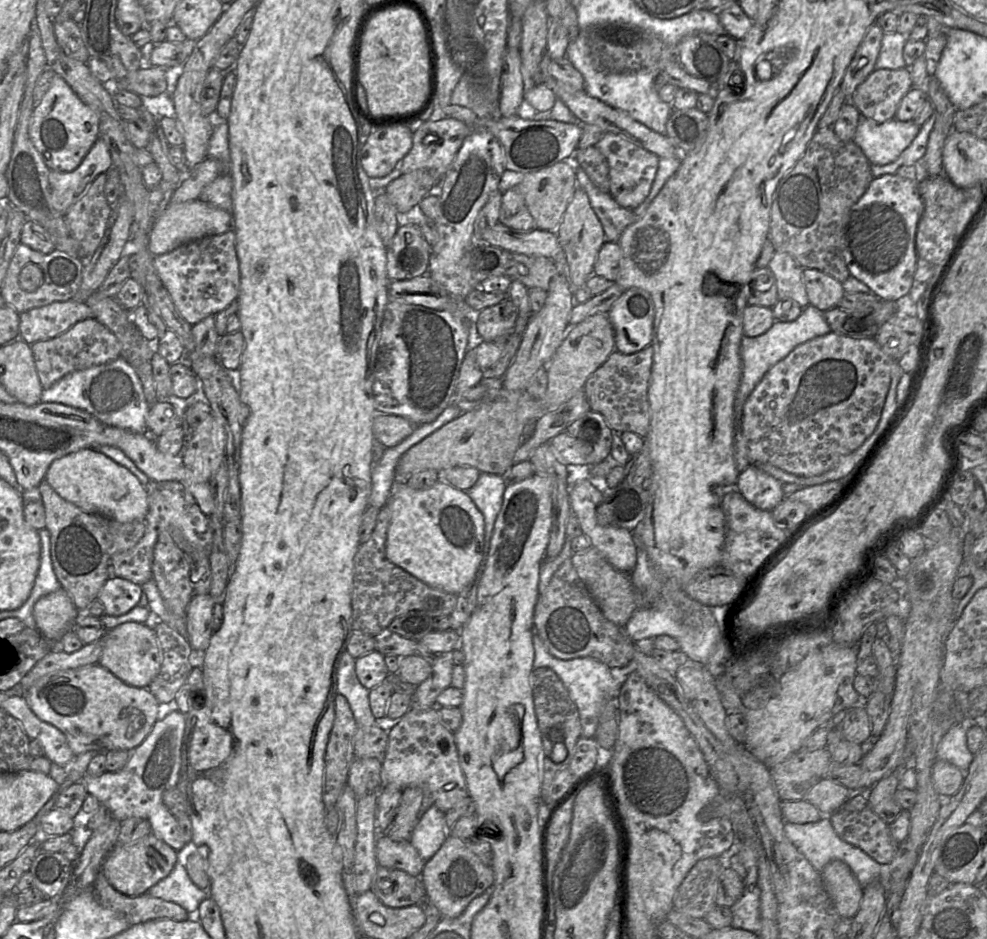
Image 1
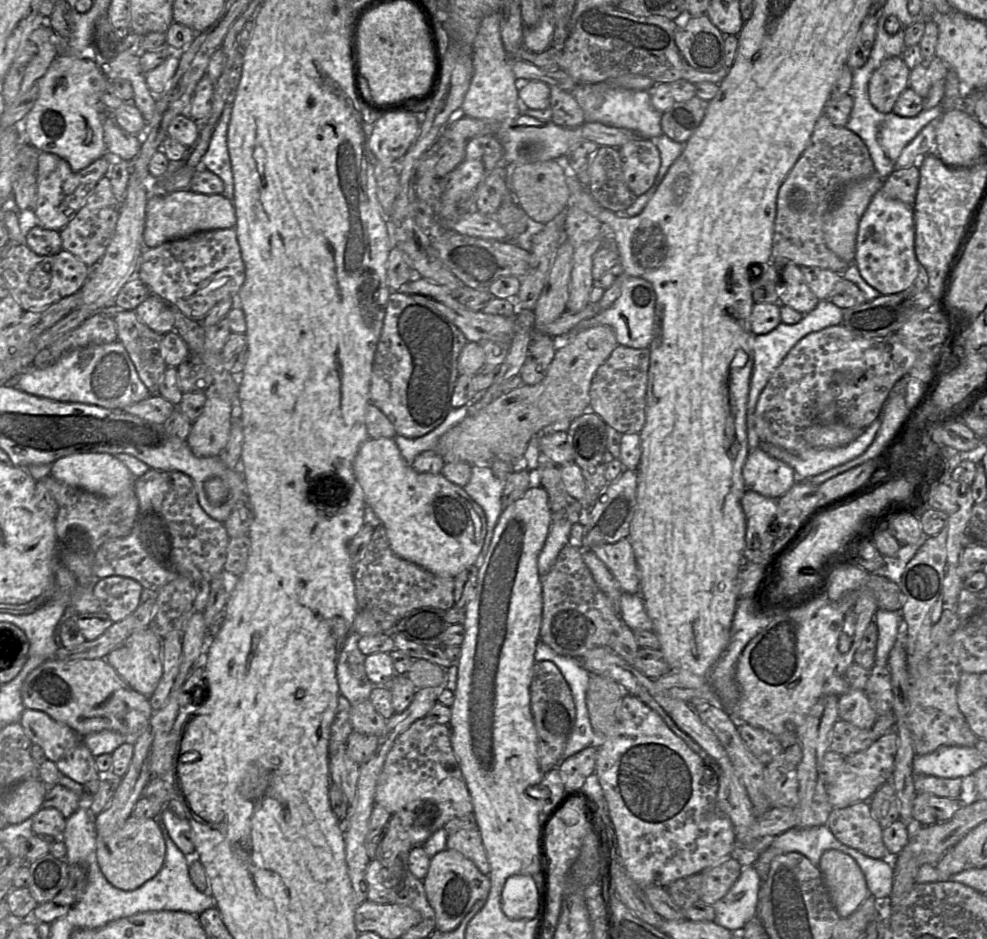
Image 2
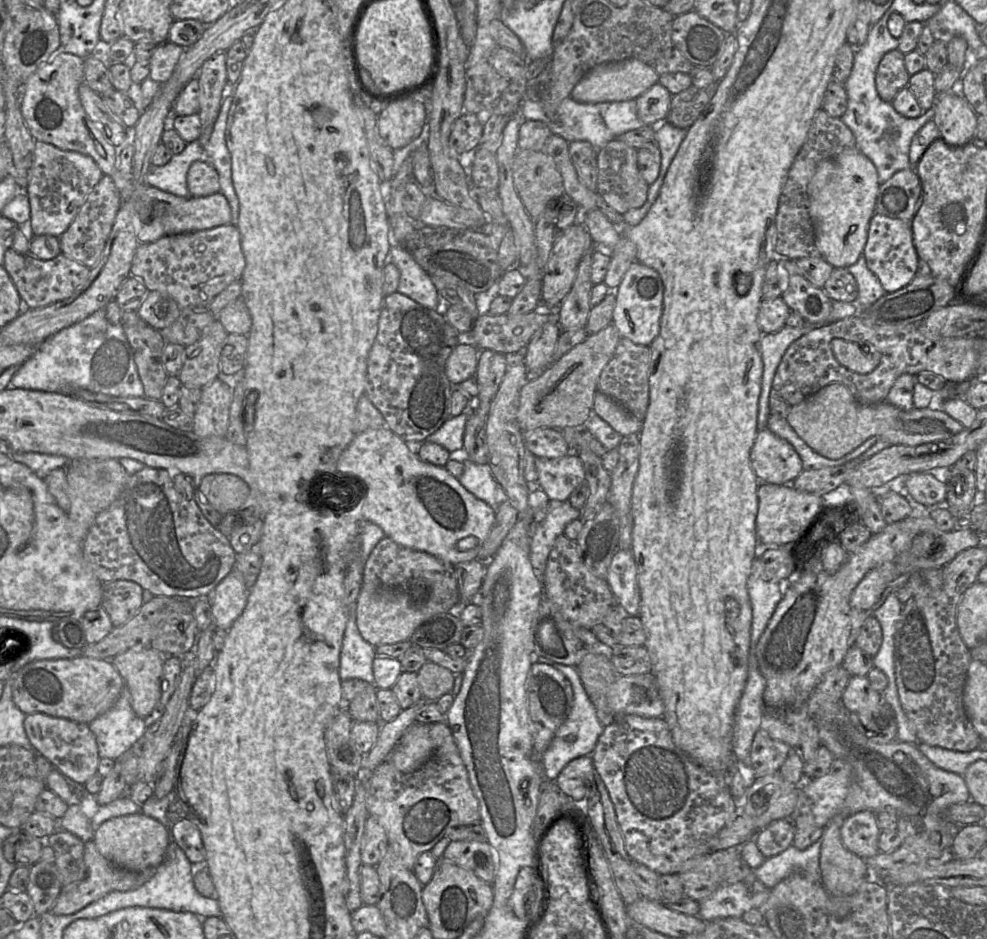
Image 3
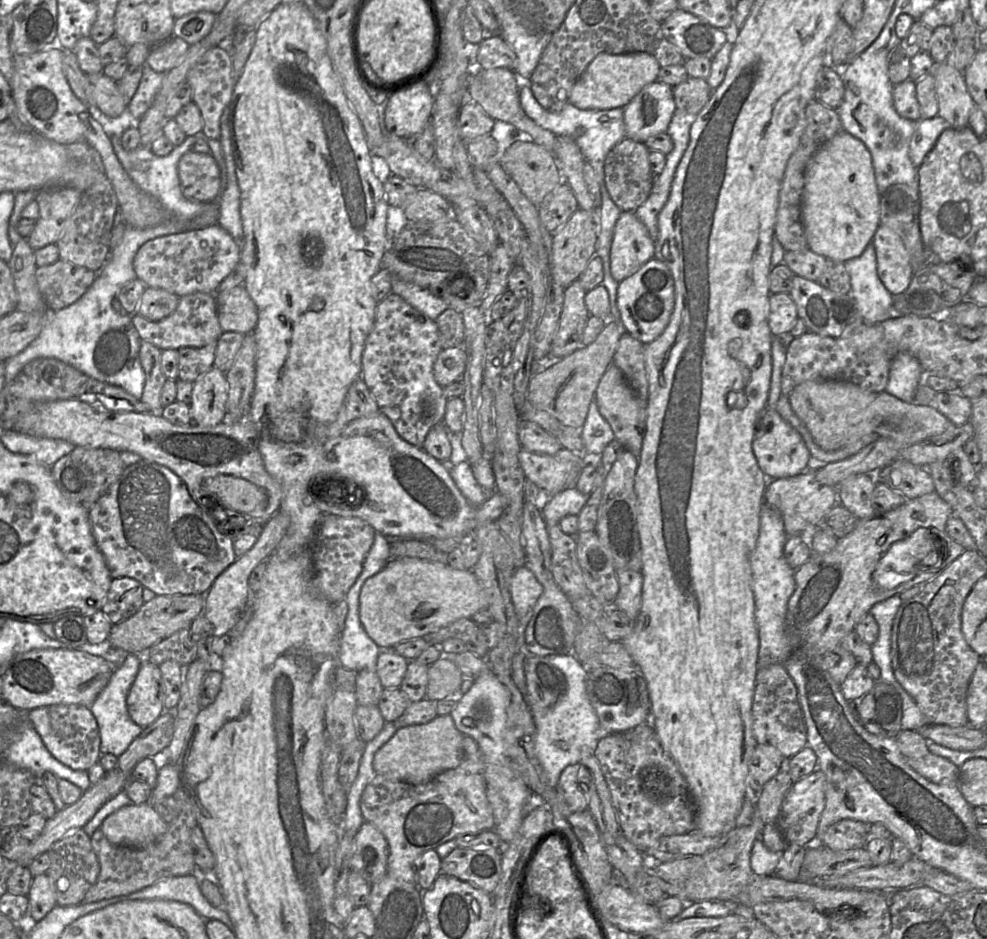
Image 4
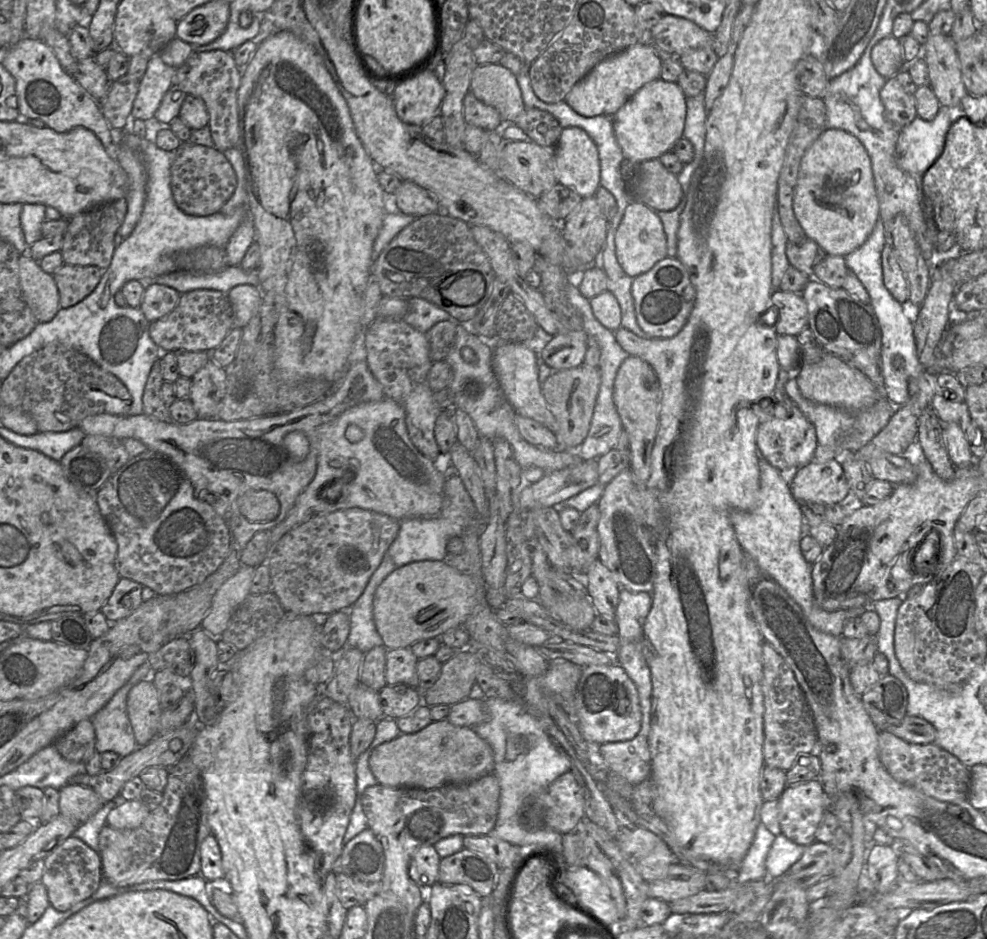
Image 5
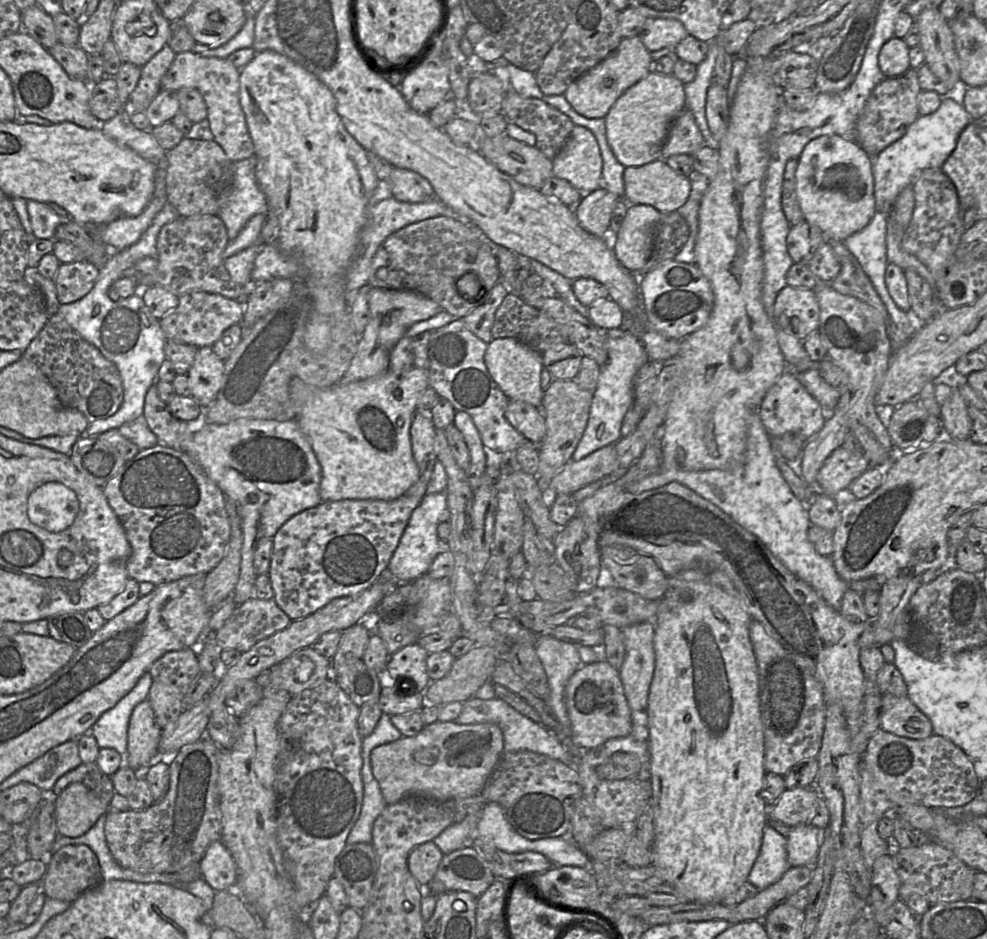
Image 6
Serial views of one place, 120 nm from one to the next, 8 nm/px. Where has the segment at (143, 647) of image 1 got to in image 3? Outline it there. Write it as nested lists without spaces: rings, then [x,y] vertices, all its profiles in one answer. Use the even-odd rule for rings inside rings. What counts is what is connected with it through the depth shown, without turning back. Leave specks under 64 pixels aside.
[[[151,646],[133,648],[112,659],[131,694],[135,714],[147,719],[162,695],[165,656]]]

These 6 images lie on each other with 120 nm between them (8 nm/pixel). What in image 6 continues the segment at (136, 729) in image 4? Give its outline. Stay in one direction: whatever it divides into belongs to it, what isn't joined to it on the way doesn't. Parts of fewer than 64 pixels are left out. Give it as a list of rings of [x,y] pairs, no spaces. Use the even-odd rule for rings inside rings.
[[[146,672],[126,696],[99,717],[89,731],[99,748],[113,748],[125,758],[131,714],[139,703],[148,699],[152,683],[150,672]]]

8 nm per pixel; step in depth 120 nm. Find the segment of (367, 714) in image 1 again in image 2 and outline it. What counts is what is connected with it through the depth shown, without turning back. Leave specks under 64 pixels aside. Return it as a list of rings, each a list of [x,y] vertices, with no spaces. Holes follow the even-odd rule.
[[[352,632],[342,647],[337,664],[337,681],[340,694],[351,705],[369,700],[375,686],[367,677],[364,667],[366,656],[358,648],[359,636]]]

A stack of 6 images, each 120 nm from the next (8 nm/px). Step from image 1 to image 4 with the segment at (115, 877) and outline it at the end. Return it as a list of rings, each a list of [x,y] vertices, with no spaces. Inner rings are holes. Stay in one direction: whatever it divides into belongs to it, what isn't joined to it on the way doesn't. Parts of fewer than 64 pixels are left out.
[[[149,803],[130,804],[106,817],[101,831],[115,845],[142,849],[156,841],[168,828]]]

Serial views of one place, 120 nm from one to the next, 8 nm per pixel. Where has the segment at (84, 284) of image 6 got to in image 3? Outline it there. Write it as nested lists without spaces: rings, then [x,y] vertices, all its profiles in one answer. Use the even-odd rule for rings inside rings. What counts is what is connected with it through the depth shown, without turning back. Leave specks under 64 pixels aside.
[[[12,247],[4,254],[3,267],[13,281],[23,305],[28,309],[49,306],[70,298],[86,283],[90,268],[61,253],[51,260],[40,260],[30,252],[20,254]]]

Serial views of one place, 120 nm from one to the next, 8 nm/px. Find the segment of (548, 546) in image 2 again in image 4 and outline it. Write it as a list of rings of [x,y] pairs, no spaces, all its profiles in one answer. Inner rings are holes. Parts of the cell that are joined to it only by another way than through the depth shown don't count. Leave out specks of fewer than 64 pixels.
[[[570,487],[549,496],[547,501],[542,503],[542,510],[539,510],[546,526],[549,527],[559,524],[560,520],[567,515],[577,516],[588,499],[589,495],[582,494],[575,487]]]

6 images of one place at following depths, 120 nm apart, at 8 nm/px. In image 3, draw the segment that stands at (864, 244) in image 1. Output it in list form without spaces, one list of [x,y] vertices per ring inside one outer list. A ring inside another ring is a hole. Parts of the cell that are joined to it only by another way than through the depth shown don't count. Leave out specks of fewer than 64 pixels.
[[[875,213],[869,223],[868,238],[863,253],[867,267],[879,279],[886,293],[895,292],[908,285],[915,277],[919,257],[914,246],[910,223]]]

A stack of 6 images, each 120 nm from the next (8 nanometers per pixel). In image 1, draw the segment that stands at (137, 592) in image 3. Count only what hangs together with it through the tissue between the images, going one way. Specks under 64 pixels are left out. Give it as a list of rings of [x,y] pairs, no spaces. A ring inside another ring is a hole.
[[[111,576],[100,590],[98,599],[104,605],[106,614],[120,616],[138,605],[142,593],[141,585]]]

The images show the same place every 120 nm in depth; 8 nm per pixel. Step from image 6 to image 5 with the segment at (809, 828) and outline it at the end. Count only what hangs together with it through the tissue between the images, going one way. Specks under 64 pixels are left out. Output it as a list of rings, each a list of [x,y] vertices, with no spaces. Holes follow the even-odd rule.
[[[782,834],[777,835],[766,858],[768,878],[782,877],[801,858],[805,848],[806,846],[794,843]]]

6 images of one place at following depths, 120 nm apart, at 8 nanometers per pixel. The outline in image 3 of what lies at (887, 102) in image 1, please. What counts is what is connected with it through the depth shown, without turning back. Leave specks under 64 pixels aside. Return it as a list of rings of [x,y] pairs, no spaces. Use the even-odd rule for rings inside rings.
[[[899,49],[887,52],[877,69],[876,90],[885,102],[892,102],[896,94],[908,86],[910,74],[905,67],[904,56]]]

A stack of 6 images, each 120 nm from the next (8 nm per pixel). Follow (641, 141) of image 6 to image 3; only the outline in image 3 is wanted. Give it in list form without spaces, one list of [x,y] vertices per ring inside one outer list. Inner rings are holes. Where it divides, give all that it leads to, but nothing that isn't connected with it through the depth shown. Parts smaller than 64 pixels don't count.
[[[656,83],[636,99],[639,119],[648,127],[656,127],[666,120],[672,95]]]

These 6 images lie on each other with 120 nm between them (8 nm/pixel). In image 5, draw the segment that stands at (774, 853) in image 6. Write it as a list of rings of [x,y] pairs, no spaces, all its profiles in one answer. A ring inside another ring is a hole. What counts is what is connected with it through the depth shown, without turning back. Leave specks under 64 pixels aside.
[[[764,824],[757,827],[754,840],[736,873],[740,882],[749,882],[768,878],[766,858],[775,839]]]

